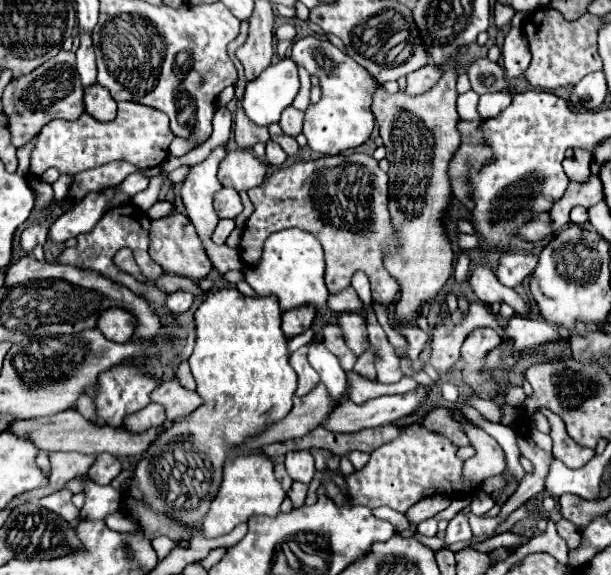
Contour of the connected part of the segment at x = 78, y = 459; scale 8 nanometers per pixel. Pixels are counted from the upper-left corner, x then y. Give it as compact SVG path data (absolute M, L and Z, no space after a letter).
M50 453L49 460L51 464L50 485L40 489L40 491L32 491L28 495L20 495L18 499L40 499L48 493L54 493L56 489L62 489L70 479L86 475L88 469L92 467L92 463L96 461L94 455L82 455L82 453Z

